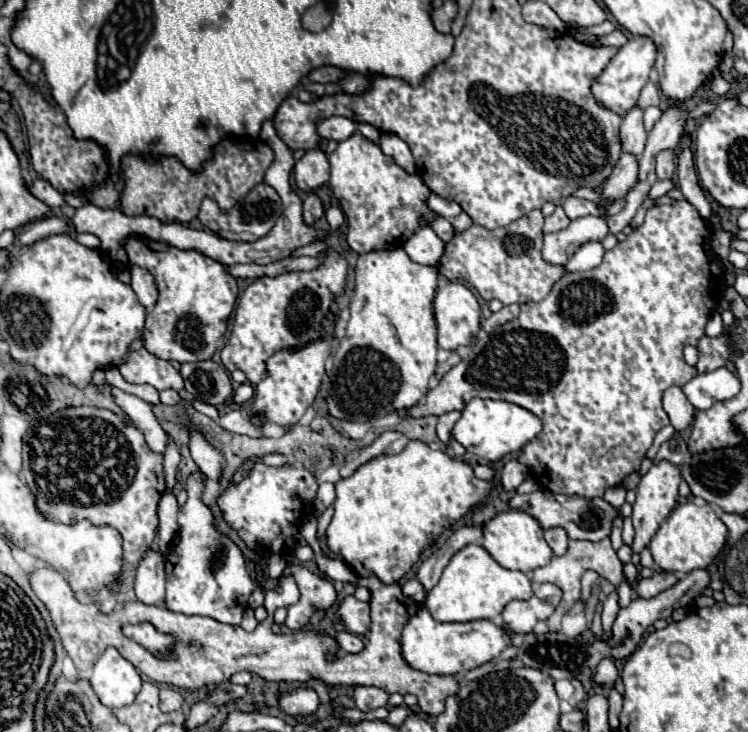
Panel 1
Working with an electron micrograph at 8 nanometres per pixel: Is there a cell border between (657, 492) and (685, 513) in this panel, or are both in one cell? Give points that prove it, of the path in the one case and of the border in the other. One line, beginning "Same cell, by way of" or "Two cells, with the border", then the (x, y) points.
Two cells, with the border (648, 548), (654, 535), (657, 534), (657, 530), (661, 528), (662, 523), (671, 515), (671, 512), (680, 501)

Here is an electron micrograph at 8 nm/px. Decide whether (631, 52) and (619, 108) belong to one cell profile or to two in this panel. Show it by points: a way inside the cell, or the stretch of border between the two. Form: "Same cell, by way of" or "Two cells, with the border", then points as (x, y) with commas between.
Same cell, by way of (620, 75), (615, 83), (617, 108)

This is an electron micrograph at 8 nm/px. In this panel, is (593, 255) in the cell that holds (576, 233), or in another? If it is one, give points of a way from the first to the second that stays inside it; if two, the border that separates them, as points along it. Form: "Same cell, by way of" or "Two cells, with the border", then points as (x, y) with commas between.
Two cells, with the border (564, 265), (569, 261), (569, 258), (573, 256), (573, 254), (577, 251), (577, 248), (581, 246), (581, 244), (593, 240), (601, 241)

